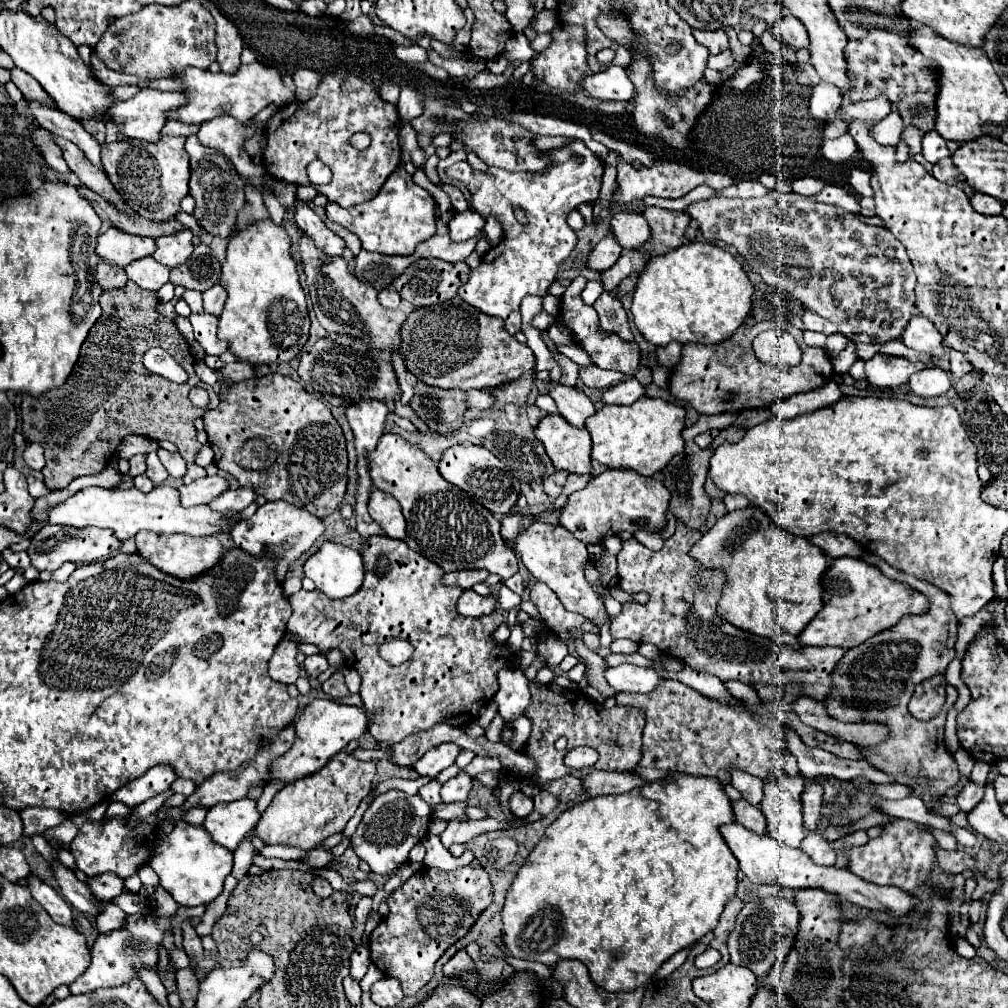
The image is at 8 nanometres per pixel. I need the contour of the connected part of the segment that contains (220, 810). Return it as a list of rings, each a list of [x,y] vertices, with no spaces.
[[[238,799],[232,803],[222,803],[208,809],[208,815],[202,823],[210,839],[228,851],[236,851],[242,835],[246,835],[252,825],[256,825],[260,813],[256,811],[256,803],[252,799]]]

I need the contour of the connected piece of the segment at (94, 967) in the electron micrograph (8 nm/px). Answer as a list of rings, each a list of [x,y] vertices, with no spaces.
[[[130,915],[128,927],[120,931],[102,933],[92,947],[90,967],[70,985],[72,995],[92,993],[100,987],[116,987],[136,977],[136,967],[144,967],[144,963],[158,963],[158,947],[162,945],[162,937],[166,931],[172,931],[170,919],[158,919],[148,915]]]

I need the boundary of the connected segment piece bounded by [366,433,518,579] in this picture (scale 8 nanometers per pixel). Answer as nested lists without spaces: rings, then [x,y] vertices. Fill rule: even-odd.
[[[384,433],[378,439],[376,451],[368,451],[368,473],[372,479],[372,485],[380,491],[390,493],[402,507],[402,513],[406,517],[406,545],[414,549],[416,553],[424,555],[426,559],[432,559],[436,565],[440,565],[444,571],[460,571],[460,569],[488,569],[490,573],[500,575],[502,579],[508,579],[518,571],[518,557],[512,549],[508,549],[500,535],[500,521],[480,503],[472,501],[462,489],[448,483],[440,471],[438,465],[418,447],[402,439],[394,433]]]

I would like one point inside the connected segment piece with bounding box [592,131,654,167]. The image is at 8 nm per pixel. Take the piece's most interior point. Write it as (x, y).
(630, 153)

